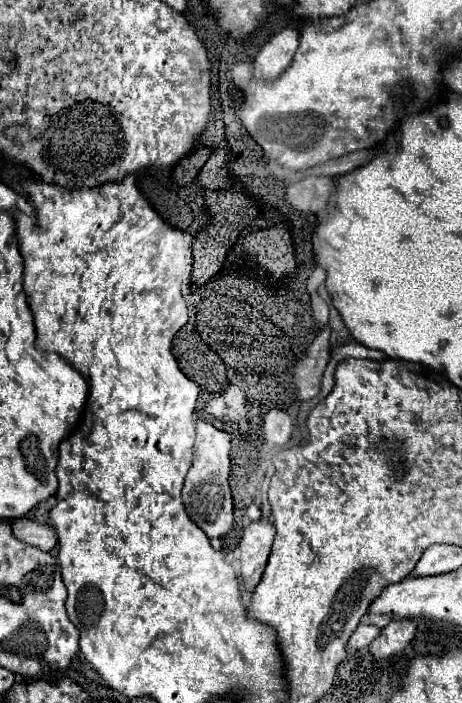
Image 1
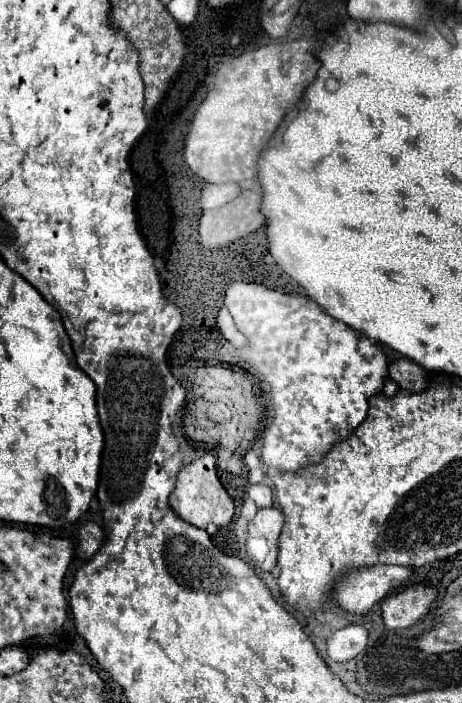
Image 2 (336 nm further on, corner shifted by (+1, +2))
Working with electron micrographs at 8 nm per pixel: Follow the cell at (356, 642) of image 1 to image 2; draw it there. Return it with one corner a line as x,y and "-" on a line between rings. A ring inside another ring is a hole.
347,625
333,633
333,637
327,641
329,657
333,661
349,661
357,657
367,647
369,633
363,625

